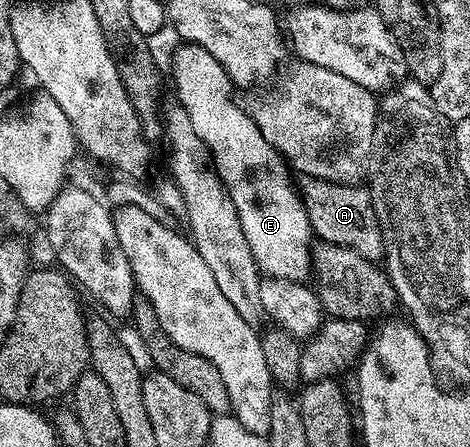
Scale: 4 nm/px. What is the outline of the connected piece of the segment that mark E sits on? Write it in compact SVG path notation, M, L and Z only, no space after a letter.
M184 42L179 46L181 48L172 56L172 80L176 83L179 105L190 114L190 122L194 122L198 138L202 138L202 142L208 147L208 155L220 175L220 181L228 187L234 210L238 212L238 222L242 222L242 234L246 234L246 242L250 246L250 254L257 268L265 277L307 281L312 271L314 233L294 180L292 184L293 173L289 165L284 157L270 146L270 142L262 138L262 130L258 130L251 115L236 105L236 100L232 97L234 85L218 58L214 58L214 54L210 54L198 44Z

